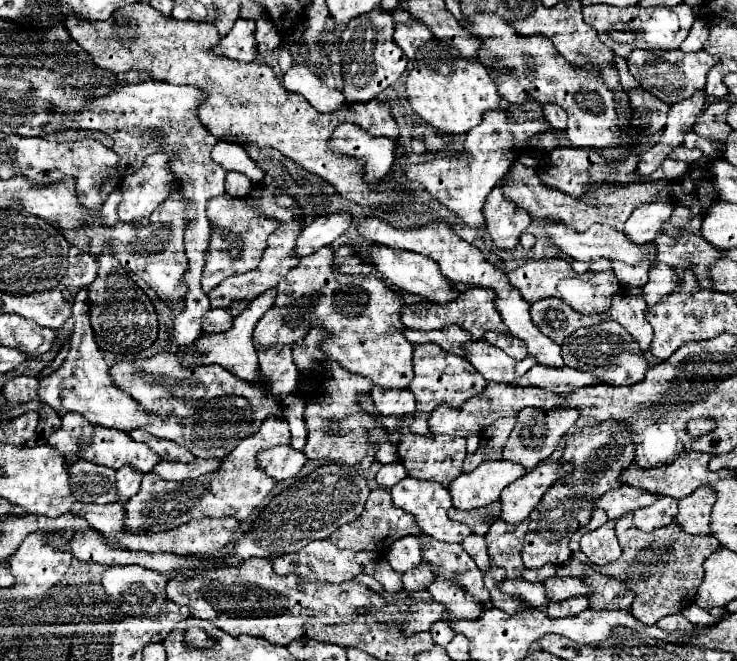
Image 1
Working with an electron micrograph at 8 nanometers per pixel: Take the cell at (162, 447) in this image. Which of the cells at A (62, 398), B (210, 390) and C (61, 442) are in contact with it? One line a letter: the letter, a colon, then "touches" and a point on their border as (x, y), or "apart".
A: touches (168, 440)
B: apart
C: touches (149, 447)

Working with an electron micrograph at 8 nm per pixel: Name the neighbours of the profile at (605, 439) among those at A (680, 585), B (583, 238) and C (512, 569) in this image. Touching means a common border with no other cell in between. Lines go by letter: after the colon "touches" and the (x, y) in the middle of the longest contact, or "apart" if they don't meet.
A: touches (570, 539)
B: apart
C: touches (523, 544)

